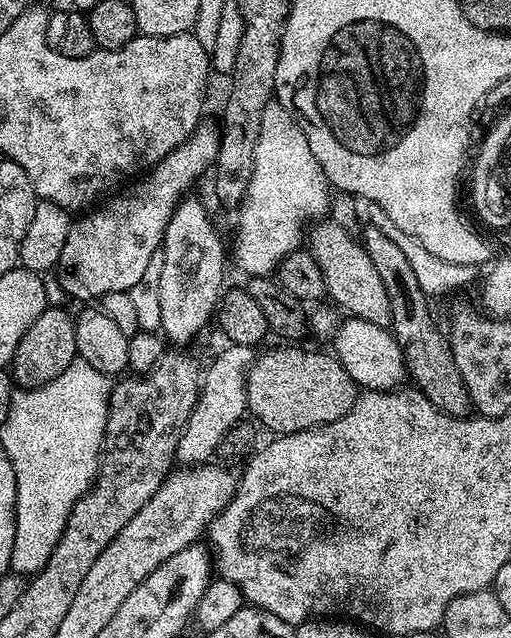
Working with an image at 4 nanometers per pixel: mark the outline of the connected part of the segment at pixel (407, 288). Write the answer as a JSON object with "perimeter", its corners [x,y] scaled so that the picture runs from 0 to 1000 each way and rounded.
{"perimeter":[[[740,354],[718,359],[712,356],[706,364],[706,381],[722,398],[722,411],[730,411],[730,417],[738,417],[738,429],[746,429],[753,461],[761,461],[761,513],[773,524],[773,534],[785,542],[798,578],[808,585],[808,596],[812,589],[810,603],[855,643],[881,652],[920,654],[926,646],[922,621],[914,616],[914,607],[906,603],[869,516],[865,520],[851,509],[851,495],[843,491],[845,472],[816,444],[808,417],[800,417],[800,409],[787,392]]]}

